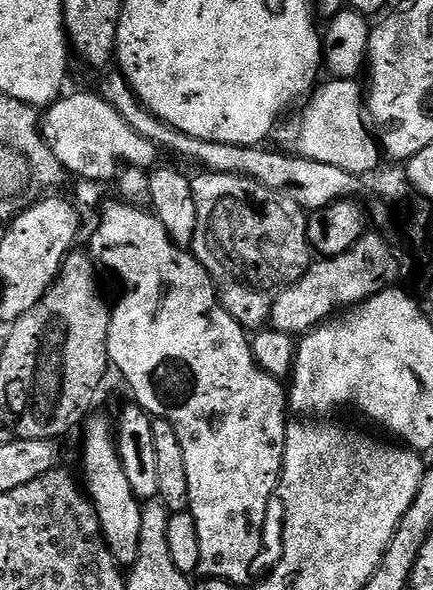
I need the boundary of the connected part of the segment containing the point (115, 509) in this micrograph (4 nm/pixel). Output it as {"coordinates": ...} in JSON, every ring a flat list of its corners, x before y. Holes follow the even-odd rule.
{"coordinates":[[92,417,86,423,87,435,83,438,83,478,85,493,91,500,99,517,99,527,103,529,111,555,120,567,130,568,137,560,137,548,141,544,141,512,143,506,136,498,129,480,125,477,125,468,117,456,115,436,110,421],[91,422,91,423,90,423],[87,481,87,486,86,482]]}

